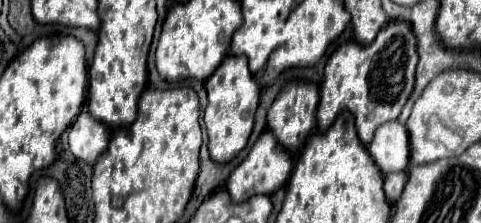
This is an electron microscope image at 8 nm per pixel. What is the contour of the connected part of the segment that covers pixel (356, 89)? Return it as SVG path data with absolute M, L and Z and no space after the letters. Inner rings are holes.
M407 21L387 23L369 45L361 45L357 41L339 45L325 65L325 79L321 83L321 99L317 107L317 127L325 131L333 123L335 115L347 109L355 115L359 139L367 147L375 127L399 117L415 85L415 67L417 39Z

